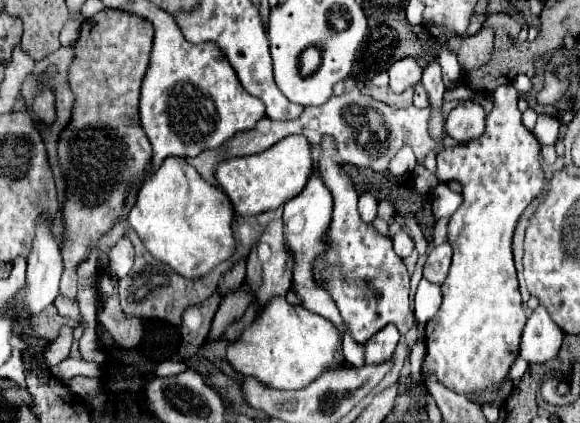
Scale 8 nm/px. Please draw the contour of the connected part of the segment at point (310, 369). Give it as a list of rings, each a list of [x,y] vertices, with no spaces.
[[[276,296],[270,300],[250,322],[240,338],[228,346],[226,360],[230,366],[250,378],[256,378],[268,388],[280,390],[298,390],[314,382],[328,366],[334,362],[338,348],[338,330],[336,326],[302,306],[290,304],[286,296]]]

